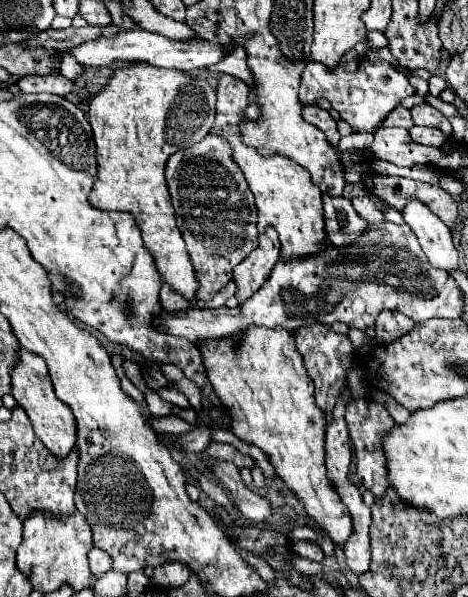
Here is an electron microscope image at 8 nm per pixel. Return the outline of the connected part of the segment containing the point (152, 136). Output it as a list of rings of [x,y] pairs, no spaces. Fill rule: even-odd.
[[[132,63],[128,67],[116,69],[108,83],[92,97],[90,101],[90,111],[88,111],[88,121],[92,123],[94,131],[94,141],[96,141],[96,151],[98,151],[98,181],[90,193],[90,203],[96,209],[114,209],[114,211],[130,211],[136,217],[136,223],[142,231],[142,239],[146,249],[154,255],[156,267],[164,281],[182,297],[188,301],[196,301],[194,291],[198,289],[194,269],[182,239],[182,233],[176,227],[174,219],[174,207],[170,203],[170,193],[166,187],[164,179],[164,167],[166,161],[172,153],[178,149],[196,145],[202,141],[212,123],[214,123],[214,103],[216,103],[216,93],[204,77],[192,77],[186,71],[180,69],[162,69],[154,67],[148,63]],[[180,111],[186,111],[186,115],[180,115]]]

